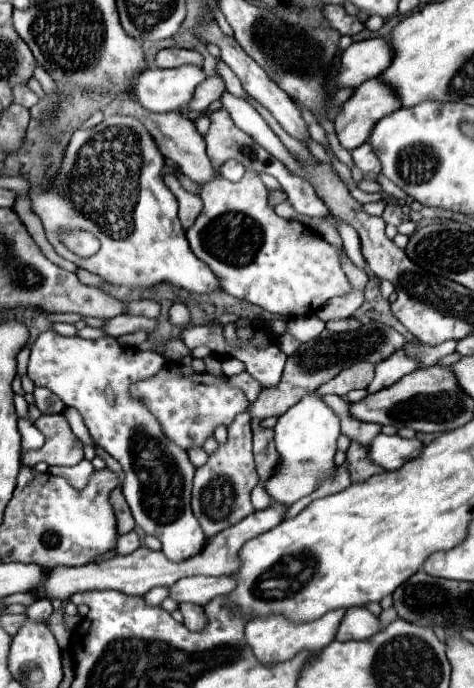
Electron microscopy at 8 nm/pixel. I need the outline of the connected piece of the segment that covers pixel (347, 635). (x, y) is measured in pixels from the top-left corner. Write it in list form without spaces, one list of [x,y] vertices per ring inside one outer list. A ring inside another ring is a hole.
[[[350,608],[346,610],[338,632],[336,632],[336,640],[368,640],[370,636],[374,636],[380,630],[378,626],[378,618],[374,614],[370,614],[366,608]]]

